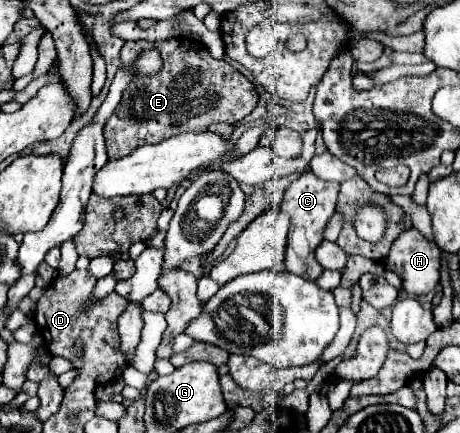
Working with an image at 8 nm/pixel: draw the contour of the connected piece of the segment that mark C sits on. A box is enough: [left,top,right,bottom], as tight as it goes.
[282,172,340,280]

